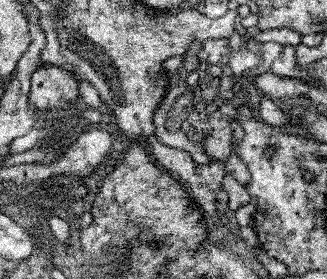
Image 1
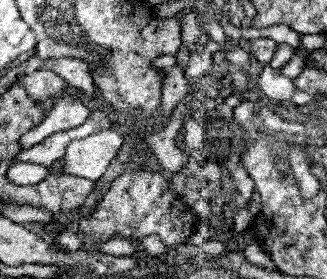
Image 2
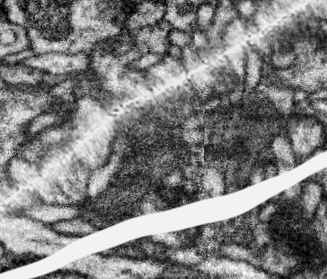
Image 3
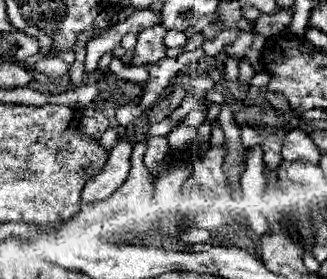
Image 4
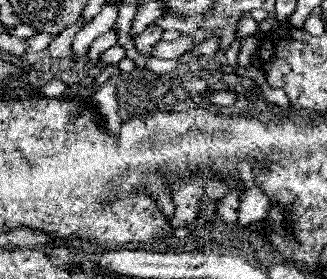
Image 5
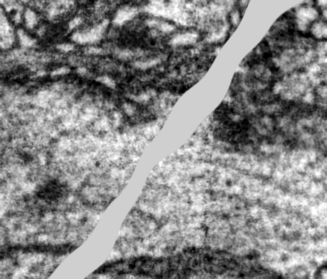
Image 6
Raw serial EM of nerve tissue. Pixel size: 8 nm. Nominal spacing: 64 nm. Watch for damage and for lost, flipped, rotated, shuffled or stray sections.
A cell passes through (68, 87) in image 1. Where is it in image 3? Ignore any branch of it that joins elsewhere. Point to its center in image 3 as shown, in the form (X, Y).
(16, 74)

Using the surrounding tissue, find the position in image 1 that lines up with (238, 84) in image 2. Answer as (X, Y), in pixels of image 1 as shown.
(240, 85)

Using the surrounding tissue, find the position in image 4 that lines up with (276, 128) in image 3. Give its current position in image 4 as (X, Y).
(267, 143)

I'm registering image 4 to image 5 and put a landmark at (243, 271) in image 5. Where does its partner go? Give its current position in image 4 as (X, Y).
(244, 270)

